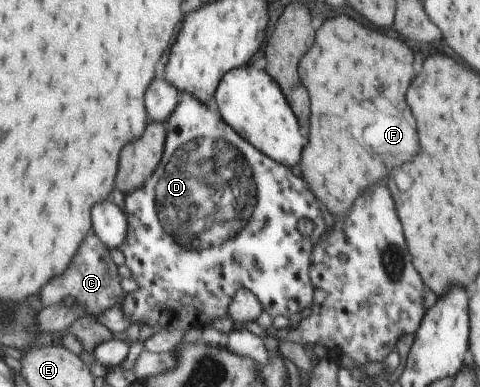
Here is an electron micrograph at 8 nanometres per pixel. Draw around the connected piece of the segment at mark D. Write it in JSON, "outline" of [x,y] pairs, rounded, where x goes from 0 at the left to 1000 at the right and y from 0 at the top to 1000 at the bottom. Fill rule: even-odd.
{"outline":[[[383,238],[363,292],[346,313],[350,336],[348,375],[344,380],[340,416],[329,437],[308,460],[304,478],[275,491],[260,506],[260,545],[269,566],[269,594],[263,623],[254,628],[250,646],[260,664],[260,685],[271,695],[288,747],[275,755],[248,783],[248,796],[275,835],[290,835],[317,845],[321,860],[348,850],[415,848],[433,842],[444,824],[479,819],[477,788],[490,762],[504,744],[527,752],[546,780],[550,804],[567,822],[588,814],[604,824],[615,809],[633,798],[648,798],[656,783],[656,734],[650,731],[648,685],[658,625],[675,602],[675,568],[663,543],[665,517],[646,475],[627,455],[621,457],[604,429],[579,421],[573,411],[558,406],[548,390],[529,380],[506,349],[500,349],[485,328],[479,328],[460,300],[454,279],[438,276],[404,243]],[[625,566],[644,566],[652,574],[654,592],[648,605],[629,607],[621,597]]]}

